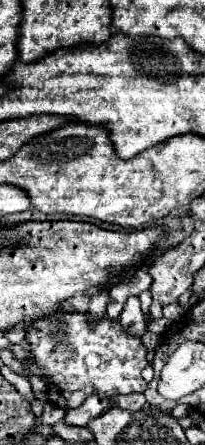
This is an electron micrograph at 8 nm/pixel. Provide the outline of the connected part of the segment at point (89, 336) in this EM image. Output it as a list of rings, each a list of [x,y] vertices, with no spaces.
[[[57,312],[47,318],[41,318],[27,330],[27,340],[31,344],[31,356],[45,368],[45,382],[59,390],[59,398],[55,400],[61,408],[77,408],[85,402],[91,394],[101,396],[115,396],[115,394],[131,394],[131,392],[145,392],[147,382],[141,376],[141,370],[147,366],[147,350],[139,338],[131,338],[123,332],[117,320],[103,318],[95,324],[89,324],[85,314],[79,312]]]

